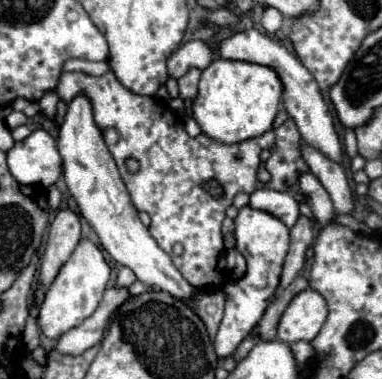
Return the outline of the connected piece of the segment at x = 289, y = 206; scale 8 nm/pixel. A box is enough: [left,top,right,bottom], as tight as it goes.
[251,188,299,228]

